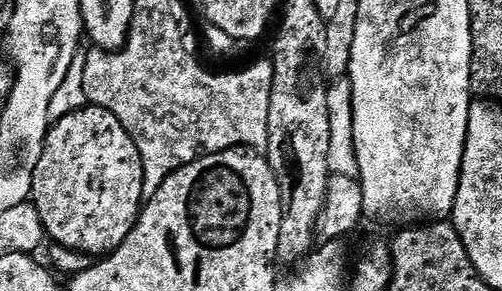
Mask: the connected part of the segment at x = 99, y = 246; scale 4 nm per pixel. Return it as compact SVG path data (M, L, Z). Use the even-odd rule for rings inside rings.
M81 106L74 112L68 113L66 117L53 121L52 127L46 133L46 141L42 147L40 162L36 162L34 181L32 182L32 203L35 210L39 212L39 220L43 223L45 235L49 237L53 243L62 244L72 251L89 253L90 256L94 258L101 257L103 254L109 254L113 252L115 248L119 248L127 234L134 229L134 222L138 218L140 205L143 203L143 200L142 159L136 150L136 146L132 142L132 138L124 130L124 126L120 126L120 122L111 112L103 108Z

